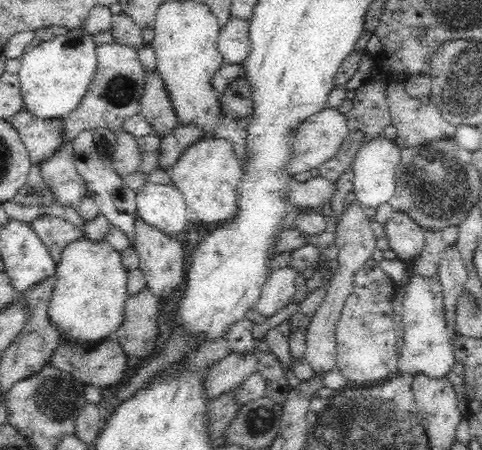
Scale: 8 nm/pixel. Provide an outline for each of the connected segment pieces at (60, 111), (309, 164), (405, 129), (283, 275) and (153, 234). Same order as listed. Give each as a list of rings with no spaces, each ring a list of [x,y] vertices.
[[[82,24],[67,29],[64,34],[40,41],[38,45],[33,46],[32,50],[21,54],[22,65],[17,75],[20,77],[20,83],[22,83],[24,109],[42,118],[64,118],[78,108],[86,95],[94,74],[96,74],[96,68],[98,68],[96,48],[99,44],[96,43],[94,36],[95,34],[90,33]]]
[[[327,106],[324,110],[320,110],[318,114],[310,116],[294,132],[296,133],[296,136],[294,136],[294,152],[292,152],[292,158],[290,158],[288,166],[286,166],[286,171],[290,173],[290,176],[293,176],[298,172],[317,168],[320,164],[326,162],[326,160],[330,160],[332,156],[336,156],[336,152],[344,144],[348,132],[350,132],[348,117],[338,107]]]
[[[391,81],[387,86],[387,101],[392,113],[391,124],[397,129],[396,143],[400,148],[413,147],[436,139],[452,139],[457,126],[444,119],[440,109],[428,98],[412,98],[406,92],[404,82]]]
[[[294,267],[274,270],[264,286],[256,312],[272,317],[291,304],[299,289],[303,288],[303,285],[296,286],[296,279],[299,277],[300,271]]]
[[[137,210],[135,212],[134,228],[133,247],[139,254],[139,267],[146,275],[147,287],[163,301],[184,280],[184,270],[182,270],[184,268],[183,244],[176,239],[176,236],[168,235],[168,233],[148,224],[140,217]]]

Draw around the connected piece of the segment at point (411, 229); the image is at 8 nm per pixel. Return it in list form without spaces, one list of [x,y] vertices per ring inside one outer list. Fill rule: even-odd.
[[[394,211],[383,225],[389,242],[397,258],[408,260],[418,256],[425,245],[425,230],[408,213]]]

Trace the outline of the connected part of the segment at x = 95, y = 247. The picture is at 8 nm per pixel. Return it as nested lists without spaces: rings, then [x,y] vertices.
[[[84,235],[66,245],[60,262],[56,264],[55,273],[56,285],[49,303],[48,315],[60,330],[63,341],[69,340],[69,342],[92,346],[113,336],[124,321],[125,303],[129,296],[128,270],[122,263],[122,253],[114,249],[105,238],[90,239]]]

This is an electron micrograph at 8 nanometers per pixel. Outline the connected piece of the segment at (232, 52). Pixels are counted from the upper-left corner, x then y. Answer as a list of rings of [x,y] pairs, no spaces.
[[[236,16],[220,27],[217,45],[224,63],[241,64],[245,59],[251,45],[248,29],[249,21]]]

